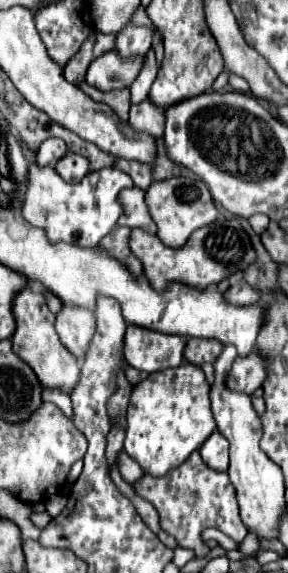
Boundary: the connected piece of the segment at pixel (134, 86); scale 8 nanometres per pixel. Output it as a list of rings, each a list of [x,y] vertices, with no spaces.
[[[148,51],[145,55],[145,61],[143,63],[143,69],[141,73],[137,75],[137,79],[131,83],[129,91],[131,91],[131,103],[139,103],[139,101],[145,101],[147,99],[147,93],[155,81],[155,75],[157,75],[157,61],[155,61],[155,53]]]

